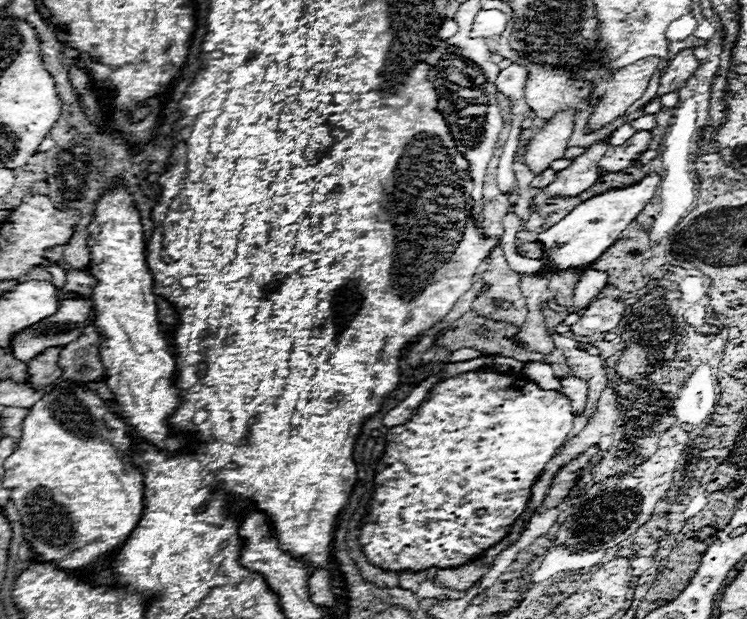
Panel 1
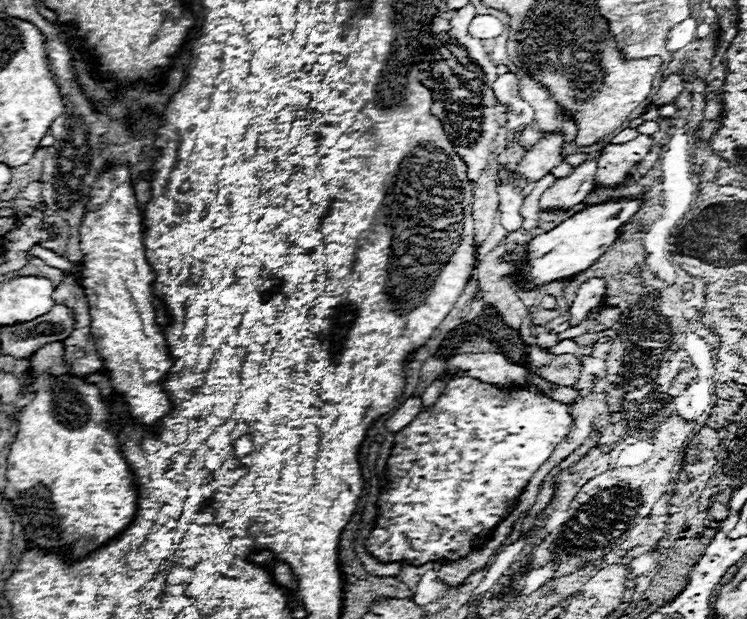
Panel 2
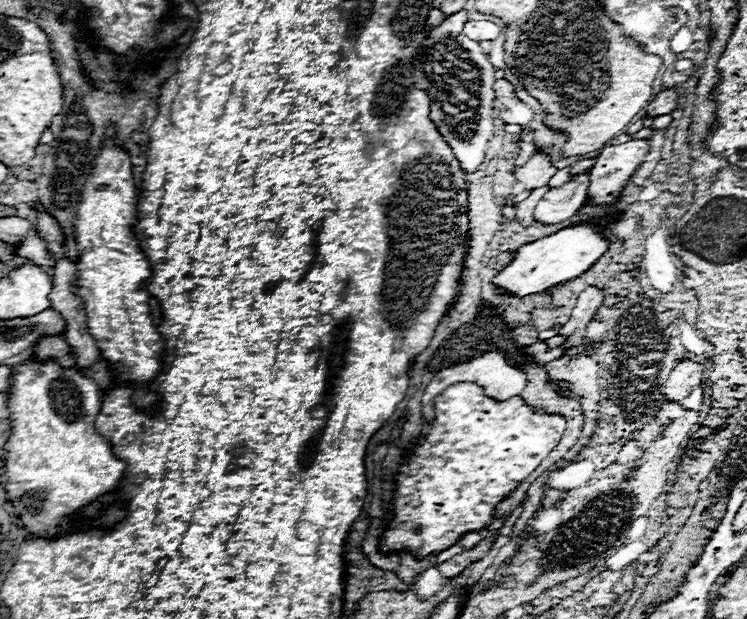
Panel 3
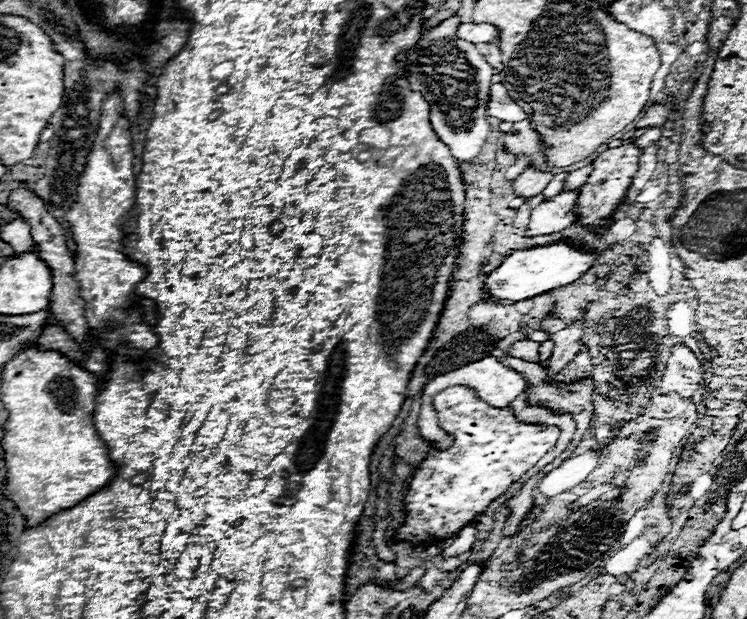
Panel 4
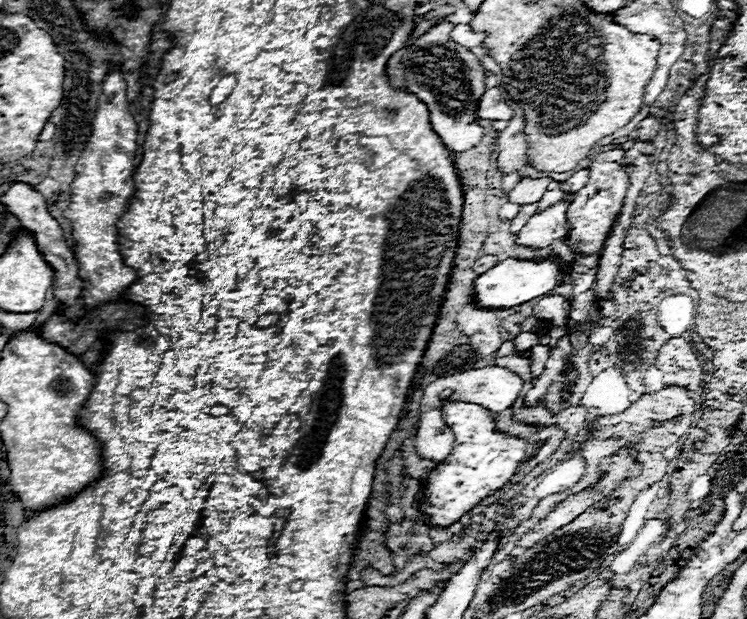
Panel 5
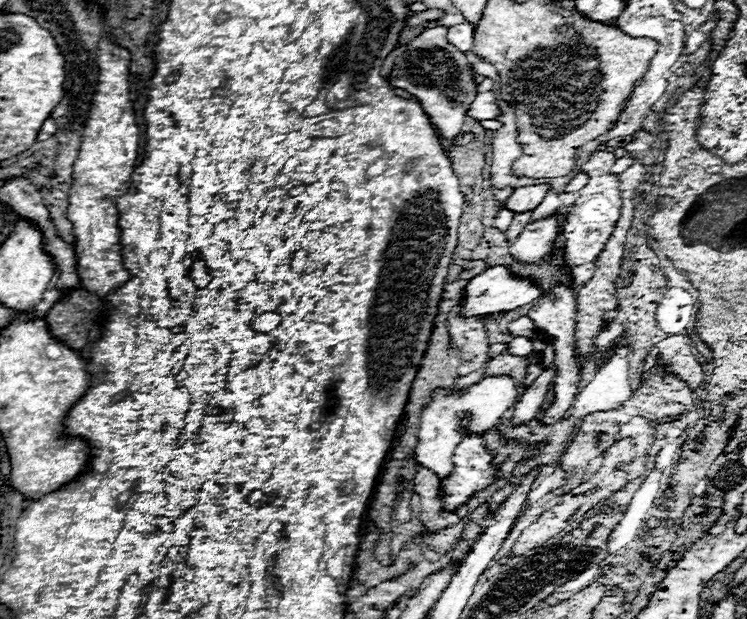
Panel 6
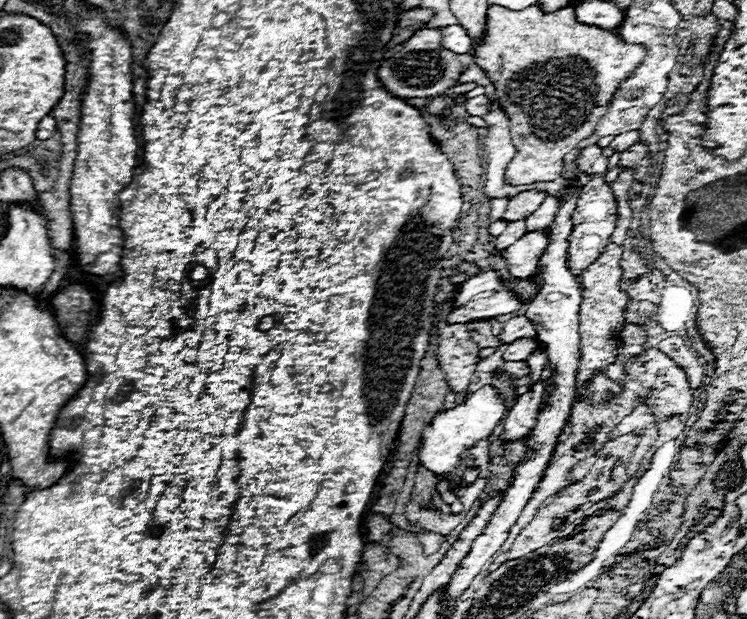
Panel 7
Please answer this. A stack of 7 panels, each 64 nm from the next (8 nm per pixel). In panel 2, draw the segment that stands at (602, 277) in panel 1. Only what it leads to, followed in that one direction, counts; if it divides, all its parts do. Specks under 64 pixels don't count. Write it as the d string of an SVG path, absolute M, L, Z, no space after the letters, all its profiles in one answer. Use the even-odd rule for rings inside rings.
M602 278L586 280L580 286L580 290L574 298L574 304L570 308L570 324L574 326L574 324L582 322L586 318L586 314L604 300L604 294L606 294L606 284Z

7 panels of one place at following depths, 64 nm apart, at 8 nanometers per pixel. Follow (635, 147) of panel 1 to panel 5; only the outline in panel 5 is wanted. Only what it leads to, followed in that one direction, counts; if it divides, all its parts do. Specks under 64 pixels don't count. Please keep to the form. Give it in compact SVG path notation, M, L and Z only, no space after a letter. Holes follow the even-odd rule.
M614 148L608 152L600 152L590 168L590 180L588 184L576 192L574 202L568 208L568 232L572 238L572 244L578 244L582 252L598 252L604 244L604 240L608 238L614 218L618 216L624 196L626 196L626 188L628 188L628 168L622 164L626 156L626 150L622 148Z

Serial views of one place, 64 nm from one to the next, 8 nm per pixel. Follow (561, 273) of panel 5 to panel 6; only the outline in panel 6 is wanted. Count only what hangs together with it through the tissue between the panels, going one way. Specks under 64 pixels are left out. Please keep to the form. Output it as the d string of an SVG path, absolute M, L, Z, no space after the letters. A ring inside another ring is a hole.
M494 266L474 276L472 280L468 280L464 302L462 302L462 314L484 316L484 314L496 314L496 312L510 312L514 308L534 302L540 296L542 296L542 288L538 288L530 278L514 274L508 266Z

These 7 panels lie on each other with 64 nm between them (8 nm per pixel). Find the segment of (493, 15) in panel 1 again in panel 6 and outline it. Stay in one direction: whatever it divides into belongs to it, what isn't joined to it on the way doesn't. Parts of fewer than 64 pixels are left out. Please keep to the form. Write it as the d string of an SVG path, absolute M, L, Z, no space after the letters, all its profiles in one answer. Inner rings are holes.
M458 24L448 30L448 40L462 52L474 48L474 30L470 24Z

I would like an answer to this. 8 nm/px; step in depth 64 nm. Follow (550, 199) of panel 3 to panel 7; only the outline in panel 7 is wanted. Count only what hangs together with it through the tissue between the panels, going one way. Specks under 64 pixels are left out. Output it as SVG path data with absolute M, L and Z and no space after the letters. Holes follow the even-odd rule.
M550 228L526 232L518 242L508 246L504 258L508 260L510 274L514 274L516 278L530 276L536 270L548 242L550 242Z

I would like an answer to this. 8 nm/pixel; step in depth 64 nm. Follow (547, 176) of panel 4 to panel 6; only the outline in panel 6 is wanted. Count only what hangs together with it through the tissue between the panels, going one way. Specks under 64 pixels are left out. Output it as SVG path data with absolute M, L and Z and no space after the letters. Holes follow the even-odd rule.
M536 184L536 186L520 186L512 192L512 196L506 200L506 206L510 210L514 210L516 214L522 210L530 210L536 208L542 198L548 192L548 184Z

